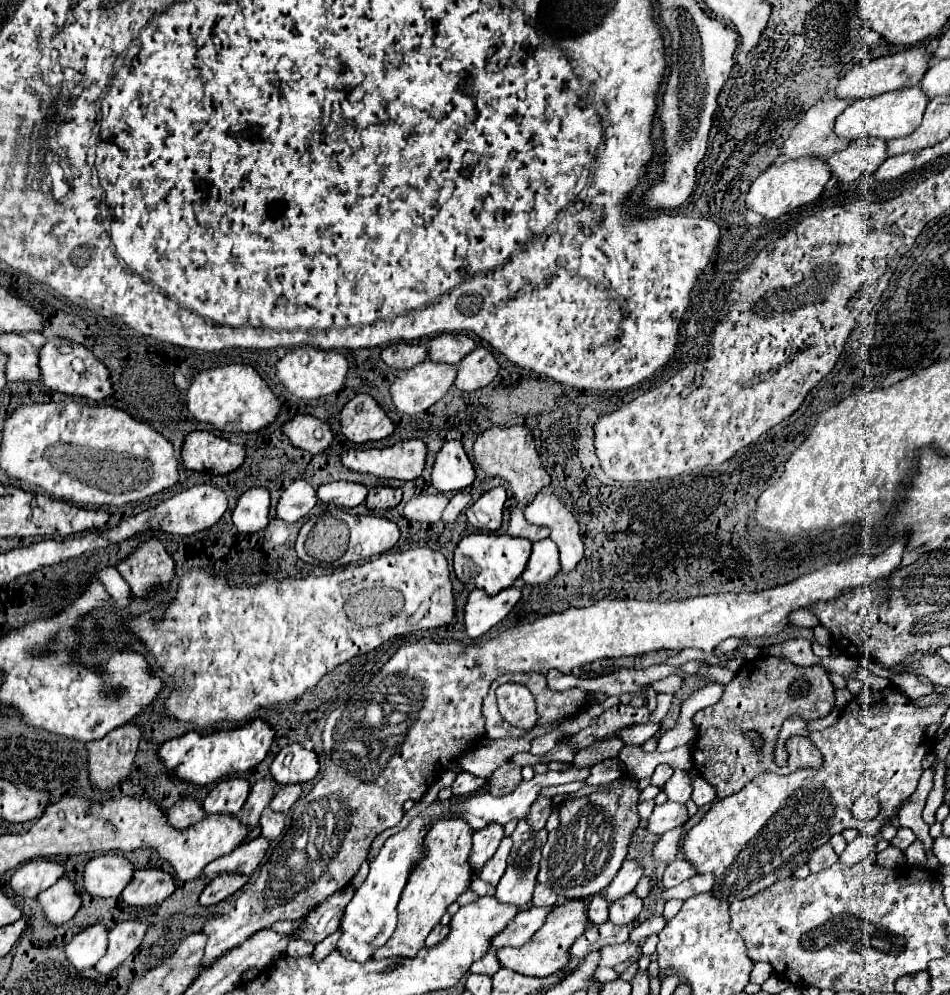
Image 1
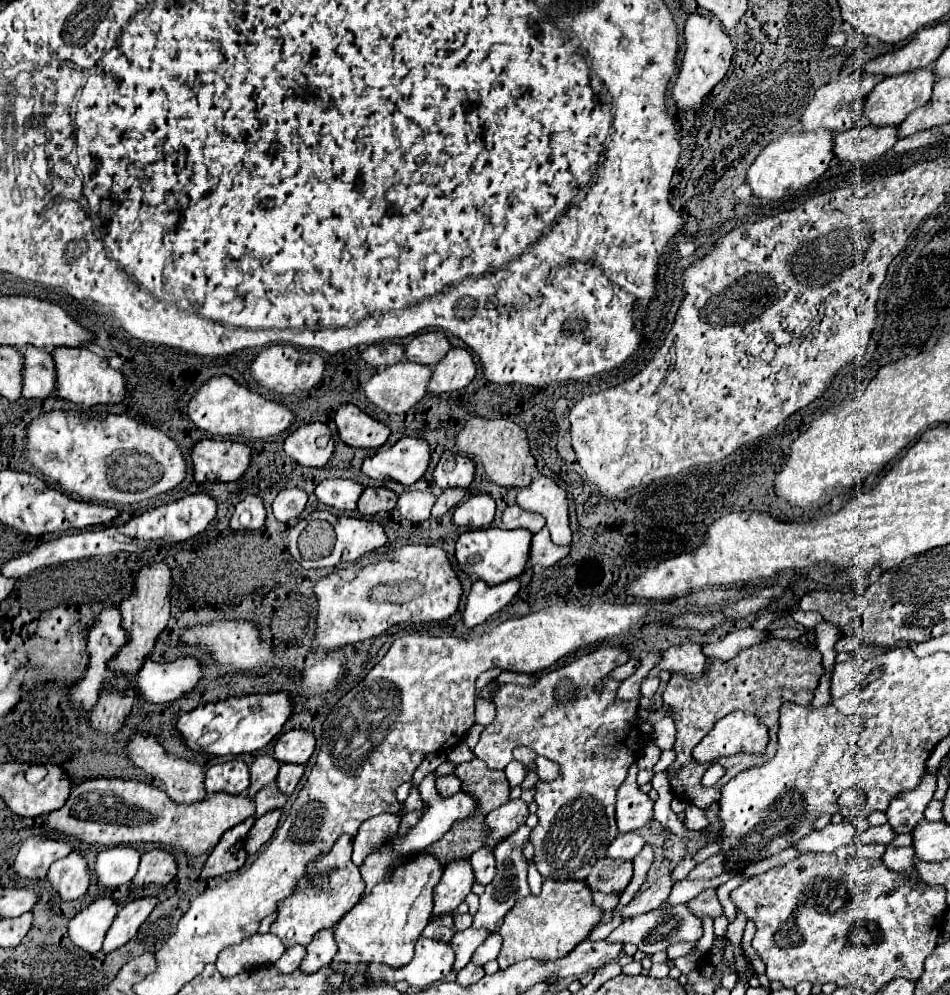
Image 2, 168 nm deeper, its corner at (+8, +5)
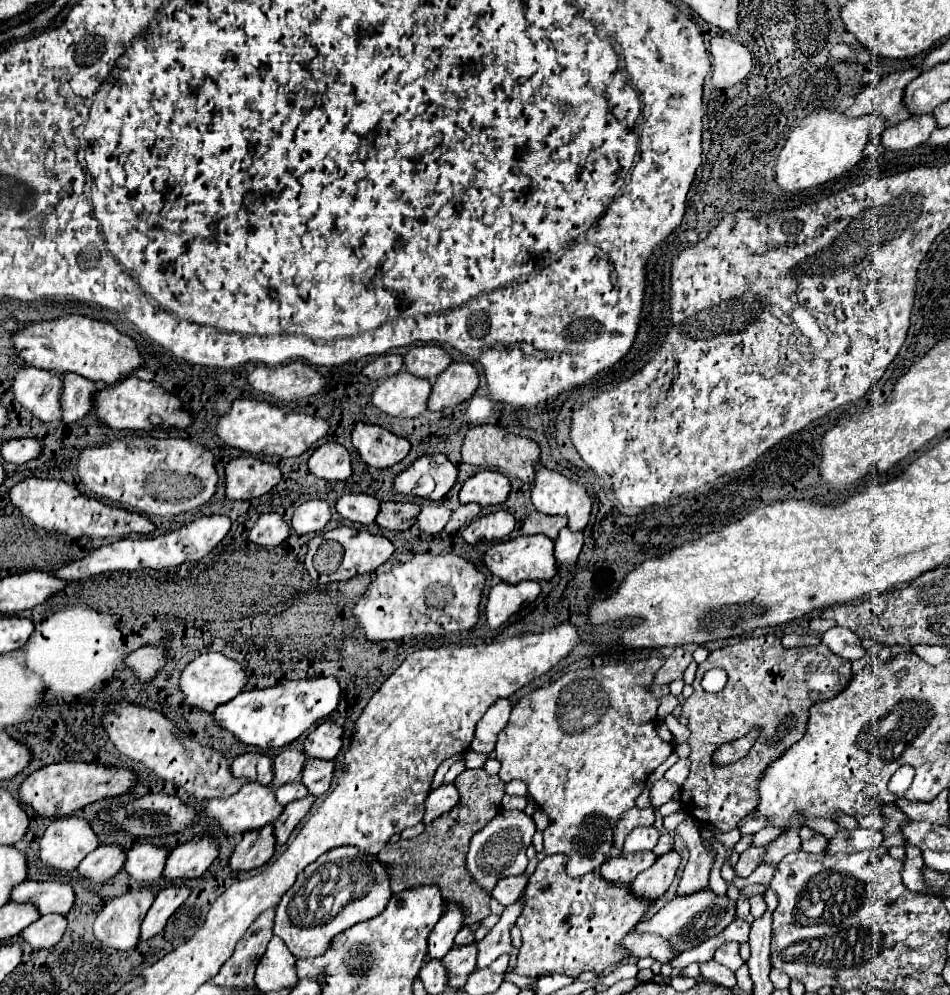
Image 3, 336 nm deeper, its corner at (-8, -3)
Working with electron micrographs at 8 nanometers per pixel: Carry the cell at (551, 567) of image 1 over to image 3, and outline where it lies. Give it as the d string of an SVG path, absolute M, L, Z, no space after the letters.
M562 528L556 538L556 550L554 550L558 564L574 564L578 560L582 544L584 544L582 532L570 532L568 528Z

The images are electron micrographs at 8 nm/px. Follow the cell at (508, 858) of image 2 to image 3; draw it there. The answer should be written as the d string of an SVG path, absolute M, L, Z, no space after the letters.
M522 894L512 906L504 908L498 924L494 928L490 928L490 932L480 940L476 942L478 946L478 968L486 968L490 962L494 962L500 954L512 954L512 960L510 960L510 966L508 966L508 972L512 972L512 966L516 962L516 954L512 950L512 944L510 944L510 930L516 922L516 918L520 916L522 912L522 906L524 906L524 900L526 896Z

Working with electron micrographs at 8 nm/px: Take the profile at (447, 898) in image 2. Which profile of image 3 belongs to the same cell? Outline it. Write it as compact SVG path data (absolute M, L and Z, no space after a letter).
M458 902L446 904L446 910L444 910L440 922L432 928L432 936L428 938L428 958L444 958L444 954L454 946L454 936L464 926L464 918L466 918L466 912L464 912L462 904L458 904Z

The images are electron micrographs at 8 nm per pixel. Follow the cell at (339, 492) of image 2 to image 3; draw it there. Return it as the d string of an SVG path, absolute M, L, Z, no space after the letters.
M344 494L336 502L336 510L342 518L362 526L368 526L374 522L378 514L378 506L380 502L368 494Z

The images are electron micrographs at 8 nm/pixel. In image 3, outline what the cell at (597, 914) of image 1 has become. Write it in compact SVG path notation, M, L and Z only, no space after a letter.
M676 850L660 856L652 868L636 876L636 880L630 886L632 896L636 896L638 900L646 900L646 902L658 900L672 884L678 864L680 864L680 854Z

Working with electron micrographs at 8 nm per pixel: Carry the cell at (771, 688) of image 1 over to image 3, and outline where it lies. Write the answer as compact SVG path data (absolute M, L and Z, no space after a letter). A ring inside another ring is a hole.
M766 634L712 652L698 664L692 684L694 694L686 698L682 706L682 716L688 718L688 744L692 750L690 776L680 792L682 810L698 822L710 822L722 832L734 830L756 806L756 782L760 772L804 736L808 708L814 702L838 696L842 688L848 686L850 678L850 662L836 656L824 644L788 650L782 646L780 638ZM710 668L726 670L728 684L722 692L710 694L700 686L704 672ZM752 726L760 726L762 732L748 756L730 766L712 766L710 758L714 750L724 742L748 734Z

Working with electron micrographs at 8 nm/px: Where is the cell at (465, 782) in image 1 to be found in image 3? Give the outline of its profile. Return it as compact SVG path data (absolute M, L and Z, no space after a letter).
M442 784L434 792L428 794L426 798L426 814L424 814L424 824L430 824L436 816L452 810L460 802L458 788L454 784Z

